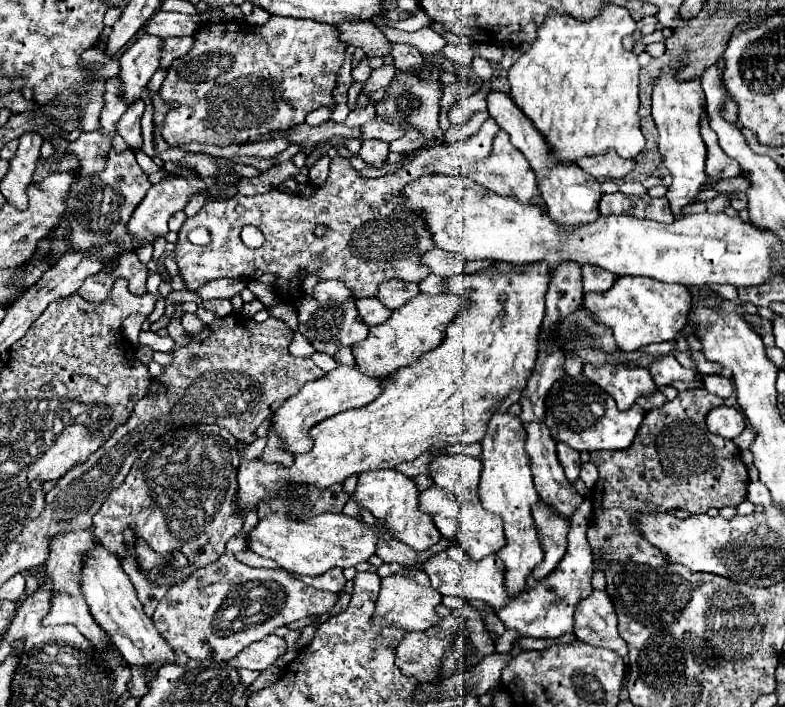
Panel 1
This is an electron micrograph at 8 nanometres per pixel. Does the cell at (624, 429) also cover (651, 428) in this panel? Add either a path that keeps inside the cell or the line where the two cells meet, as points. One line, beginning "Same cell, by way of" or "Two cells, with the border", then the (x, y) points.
Two cells, with the border (590, 452), (597, 450), (617, 451), (631, 447), (632, 443), (634, 442), (636, 433), (639, 431), (640, 425), (644, 420), (645, 412)

